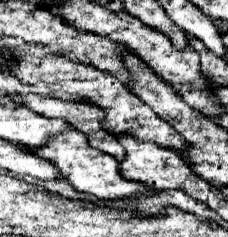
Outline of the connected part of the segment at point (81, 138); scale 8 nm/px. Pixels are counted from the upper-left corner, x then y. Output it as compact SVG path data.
M72 128L72 132L64 132L64 136L56 136L56 140L50 140L48 144L44 144L44 148L28 148L28 150L36 152L38 156L42 156L46 160L52 160L60 168L62 176L76 190L94 194L96 198L102 198L102 200L126 200L126 198L140 194L146 188L142 182L122 178L118 160L112 158L110 154L104 154L104 152L92 148L88 138L74 128Z

